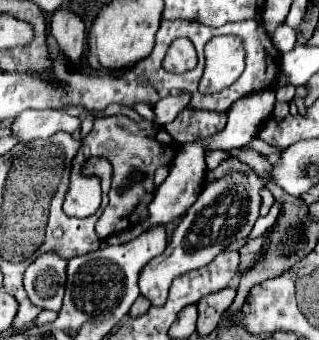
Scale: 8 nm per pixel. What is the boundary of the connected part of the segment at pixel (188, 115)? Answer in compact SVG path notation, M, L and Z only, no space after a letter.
M184 108L178 118L164 128L170 132L170 136L178 142L196 142L202 138L212 136L214 132L220 132L226 124L226 114L216 112L204 112L204 110L192 110Z

